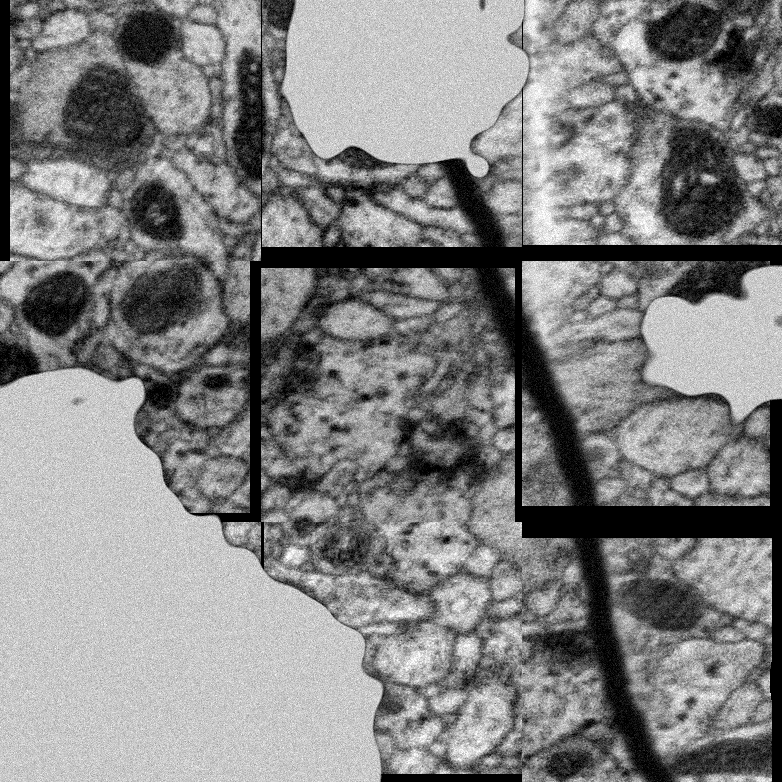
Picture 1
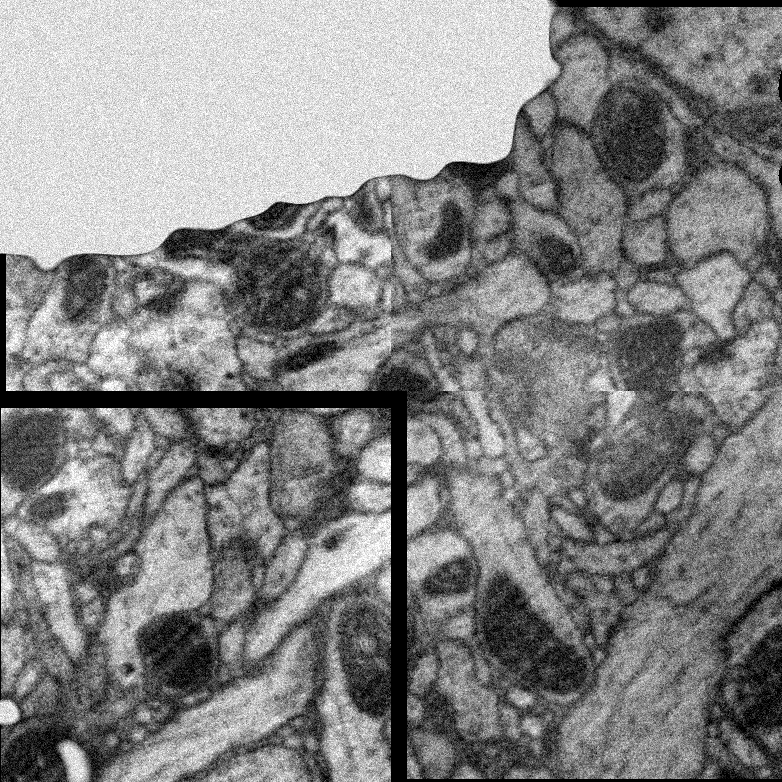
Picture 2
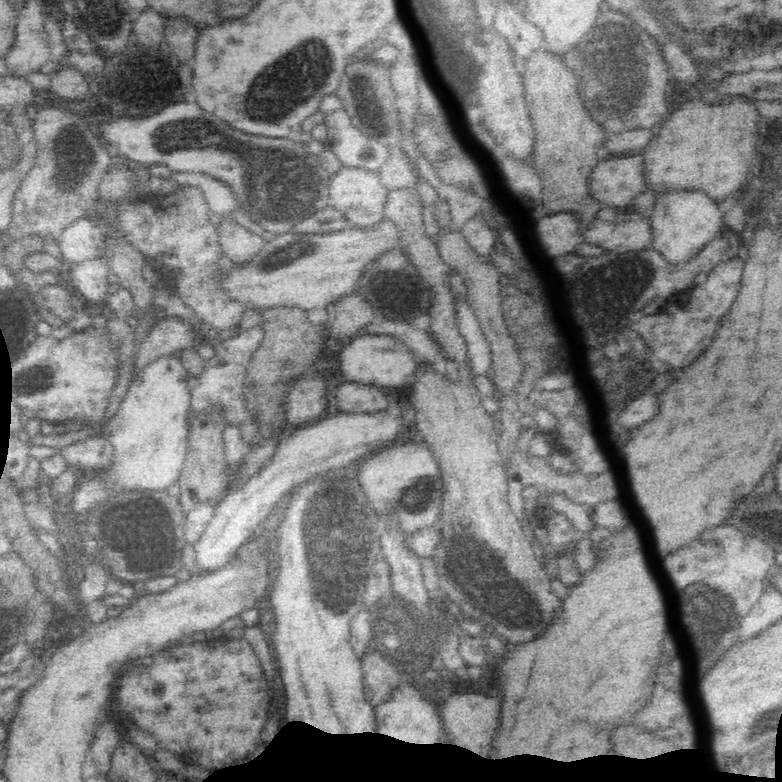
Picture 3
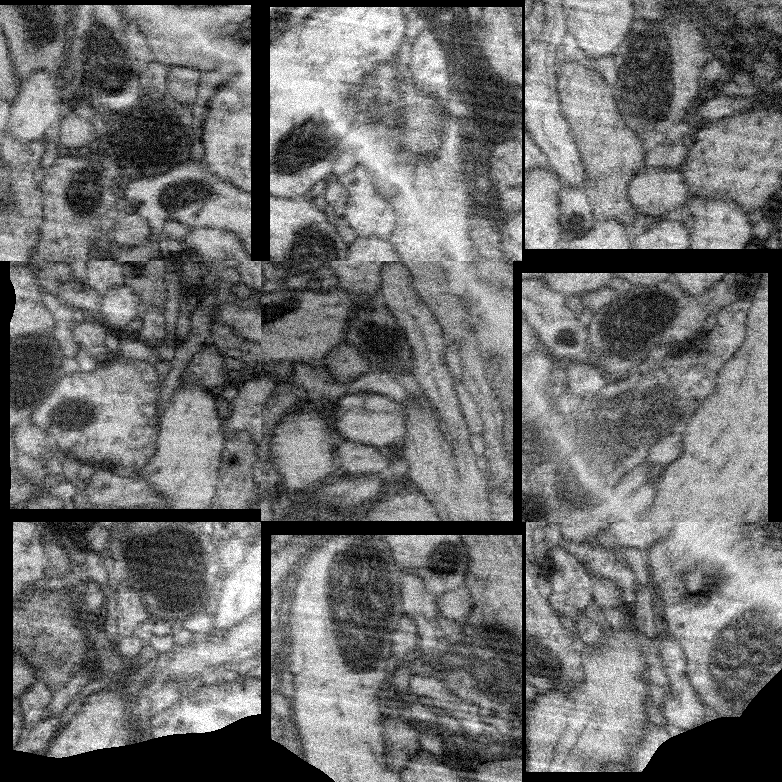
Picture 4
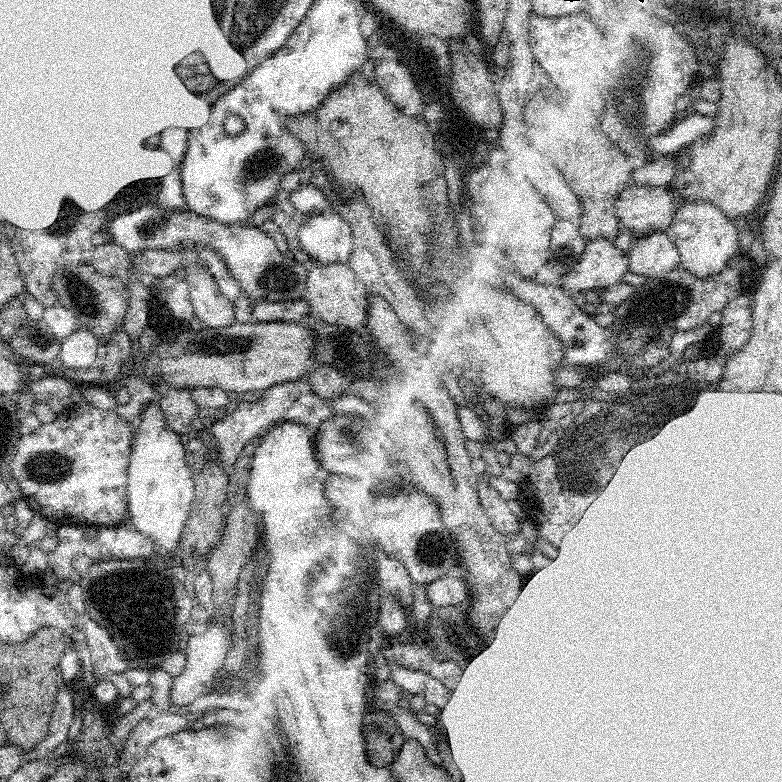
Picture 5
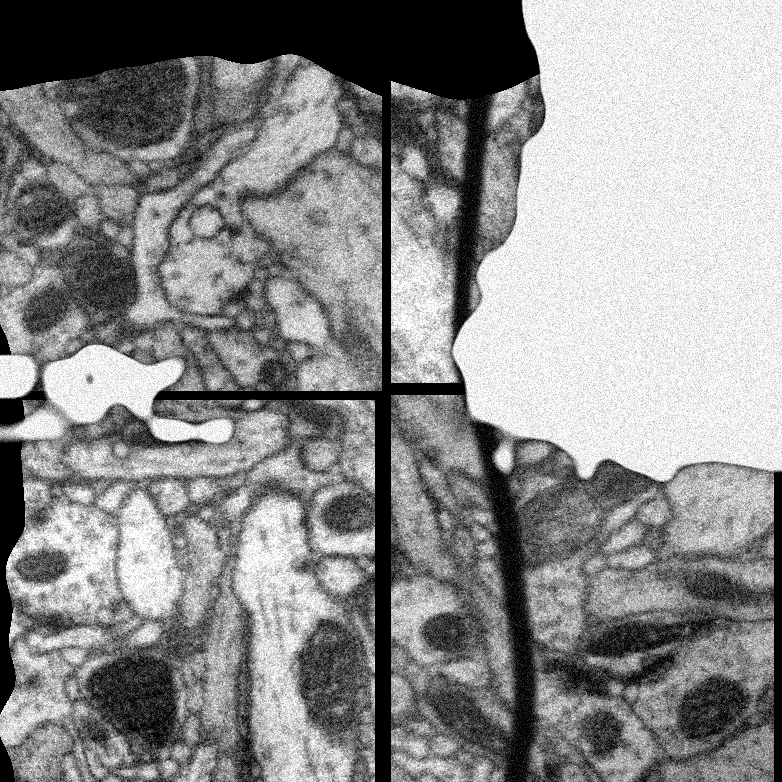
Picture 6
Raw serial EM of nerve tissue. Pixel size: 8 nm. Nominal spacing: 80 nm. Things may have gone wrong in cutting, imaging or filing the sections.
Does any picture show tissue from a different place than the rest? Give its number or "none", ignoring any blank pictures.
1

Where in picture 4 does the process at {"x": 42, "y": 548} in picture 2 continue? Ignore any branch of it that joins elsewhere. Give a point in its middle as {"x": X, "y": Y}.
{"x": 29, "y": 439}

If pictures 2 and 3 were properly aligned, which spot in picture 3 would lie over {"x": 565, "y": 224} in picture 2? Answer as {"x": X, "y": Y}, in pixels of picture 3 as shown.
{"x": 527, "y": 165}

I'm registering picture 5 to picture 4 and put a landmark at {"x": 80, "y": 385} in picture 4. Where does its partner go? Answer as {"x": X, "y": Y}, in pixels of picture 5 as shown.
{"x": 43, "y": 440}

